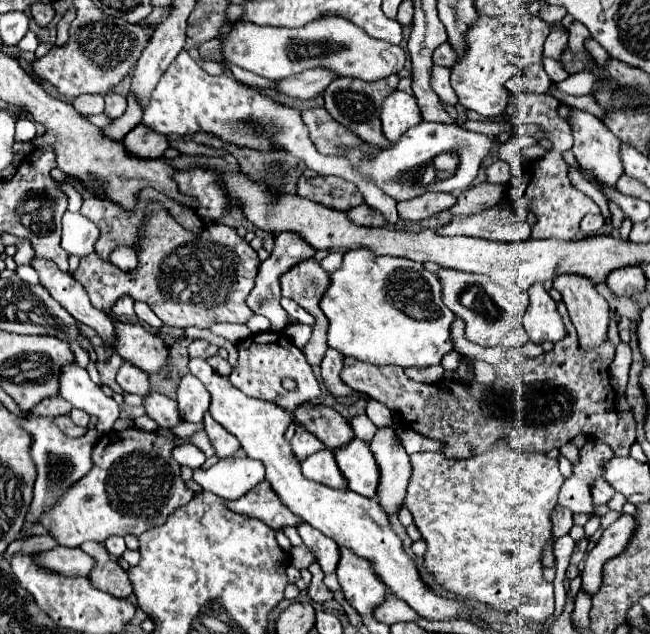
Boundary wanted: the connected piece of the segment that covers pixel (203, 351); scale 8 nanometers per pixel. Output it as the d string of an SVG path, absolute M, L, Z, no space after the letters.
M194 339L190 343L190 347L188 347L188 355L190 357L198 357L198 359L208 359L208 357L212 357L216 353L218 353L218 347L208 343L208 341L204 341L204 339Z

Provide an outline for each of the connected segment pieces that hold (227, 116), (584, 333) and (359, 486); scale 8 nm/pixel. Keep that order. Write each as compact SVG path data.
M182 51L158 81L156 89L150 95L150 103L142 113L140 123L162 135L192 135L198 131L206 131L224 141L242 147L252 147L258 151L284 149L290 155L302 159L304 163L316 163L316 171L320 175L338 175L346 181L354 181L364 195L364 201L370 207L378 209L388 225L396 225L400 221L396 201L388 197L372 179L366 179L356 167L352 167L346 157L324 157L314 149L314 143L308 137L308 129L296 109L262 97L254 89L242 87L226 75L206 73L188 55L188 51Z
M560 275L554 279L554 287L562 293L580 345L584 349L602 345L608 339L610 307L594 283L578 275Z
M362 439L350 441L346 447L334 451L340 473L344 475L348 489L364 497L376 497L378 489L378 463Z

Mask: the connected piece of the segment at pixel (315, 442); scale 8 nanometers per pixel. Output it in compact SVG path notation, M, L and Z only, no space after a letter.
M296 425L296 433L294 433L290 445L292 445L294 455L296 455L300 461L306 459L306 457L312 455L312 453L324 449L324 443L322 443L320 439L316 439L310 431L306 431L302 425Z

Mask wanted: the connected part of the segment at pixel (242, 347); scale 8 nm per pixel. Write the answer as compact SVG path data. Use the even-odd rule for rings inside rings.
M266 331L248 337L246 341L238 343L238 367L234 367L230 375L230 383L234 383L238 389L242 389L246 395L262 395L266 401L282 403L282 409L292 411L302 403L312 403L318 401L322 391L320 383L312 373L312 367L308 365L304 353L292 343L292 339L286 333L276 333L276 331ZM284 377L294 377L298 387L294 391L286 391L282 387Z

